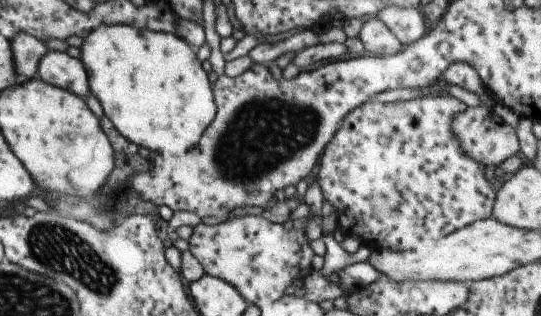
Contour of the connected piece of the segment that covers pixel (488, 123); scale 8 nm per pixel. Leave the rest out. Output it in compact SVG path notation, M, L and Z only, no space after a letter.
M483 106L469 107L464 112L459 112L453 119L452 135L458 140L463 154L481 164L484 169L493 170L500 166L507 158L512 158L519 152L519 144L515 130L509 127L493 110L488 110Z

